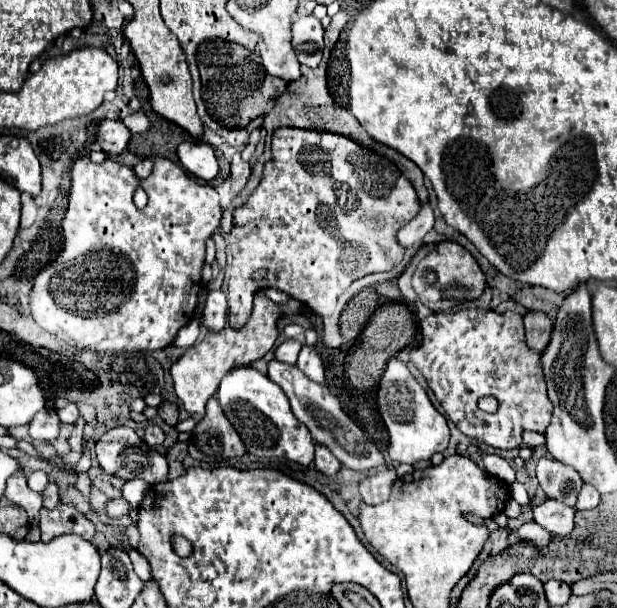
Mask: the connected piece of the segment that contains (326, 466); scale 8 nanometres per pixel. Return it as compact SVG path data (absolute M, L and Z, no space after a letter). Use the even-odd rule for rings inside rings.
M316 444L316 458L314 458L314 466L316 466L322 474L332 476L332 474L336 474L336 472L338 472L340 462L338 462L338 458L336 458L336 456L326 448L326 446Z

